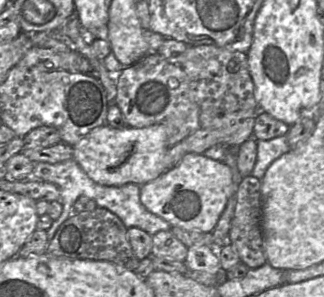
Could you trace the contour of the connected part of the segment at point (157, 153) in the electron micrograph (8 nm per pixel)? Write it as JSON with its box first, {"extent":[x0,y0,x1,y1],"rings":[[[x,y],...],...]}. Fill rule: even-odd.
{"extent":[73,123,168,186],"rings":[[[105,123],[92,129],[73,146],[73,160],[98,184],[122,186],[135,183],[141,186],[166,172],[167,140],[168,133],[163,124],[114,128]]]}

